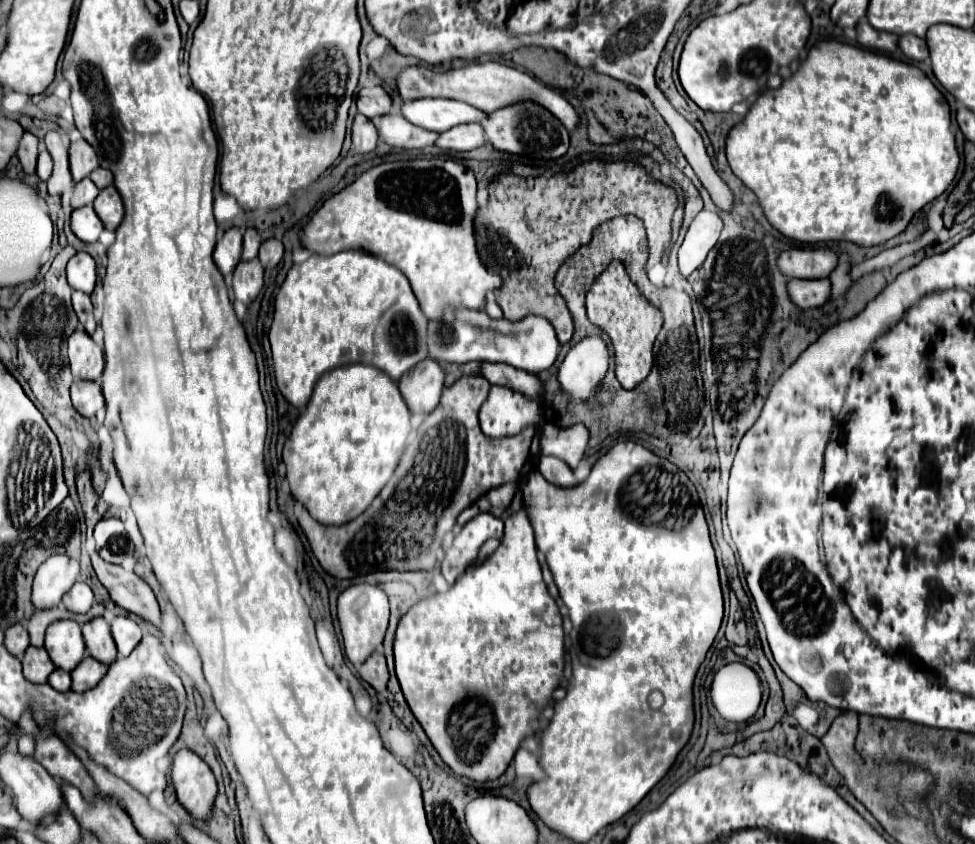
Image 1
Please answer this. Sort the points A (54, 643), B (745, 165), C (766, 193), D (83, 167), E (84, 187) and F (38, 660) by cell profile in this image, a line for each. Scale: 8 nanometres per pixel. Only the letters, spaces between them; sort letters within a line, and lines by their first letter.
A
B C
D
E
F

